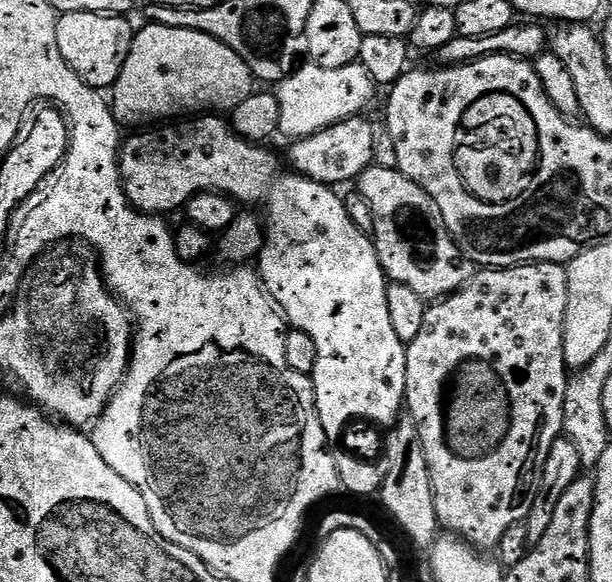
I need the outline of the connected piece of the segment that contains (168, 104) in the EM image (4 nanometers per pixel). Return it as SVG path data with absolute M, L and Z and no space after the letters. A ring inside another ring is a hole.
M145 24L134 33L127 64L111 88L111 113L121 126L145 128L182 116L234 109L233 131L250 144L265 144L279 131L279 100L265 88L253 94L253 86L253 73L227 44L198 30Z

